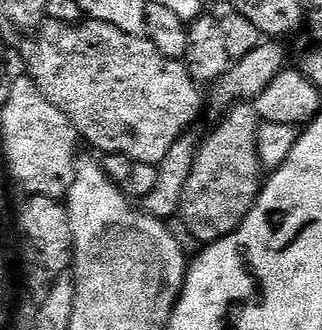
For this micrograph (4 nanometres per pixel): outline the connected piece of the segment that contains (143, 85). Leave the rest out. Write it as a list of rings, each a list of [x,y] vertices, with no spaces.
[[[44,20],[32,34],[33,46],[29,49],[27,76],[43,91],[43,99],[59,107],[73,125],[78,138],[94,145],[101,155],[119,153],[130,161],[157,165],[167,155],[178,137],[197,117],[201,109],[198,82],[193,80],[184,60],[176,61],[159,51],[148,36],[124,33],[111,23],[82,20],[80,23],[59,23]]]

